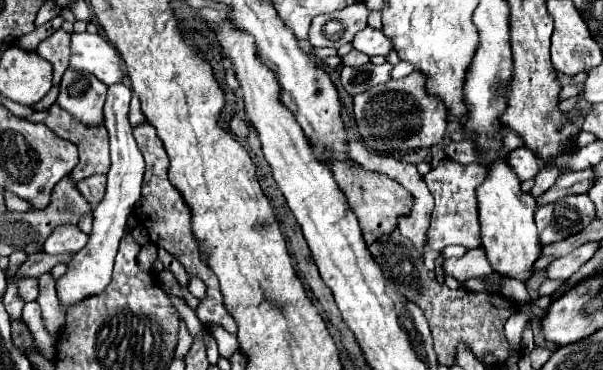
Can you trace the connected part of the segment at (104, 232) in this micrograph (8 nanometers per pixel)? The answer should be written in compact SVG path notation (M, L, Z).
M125 83L109 85L105 109L103 109L105 111L105 129L109 131L109 141L111 141L111 169L107 173L107 193L93 211L95 221L93 221L93 231L89 235L87 245L79 253L75 253L75 257L67 265L67 273L57 281L57 295L59 295L59 301L63 303L63 309L67 309L69 305L73 305L85 297L101 293L109 285L113 259L117 255L121 237L125 235L127 217L133 211L133 205L137 203L137 199L141 195L145 161L131 135L131 123L127 119L129 99L131 99L131 89Z

